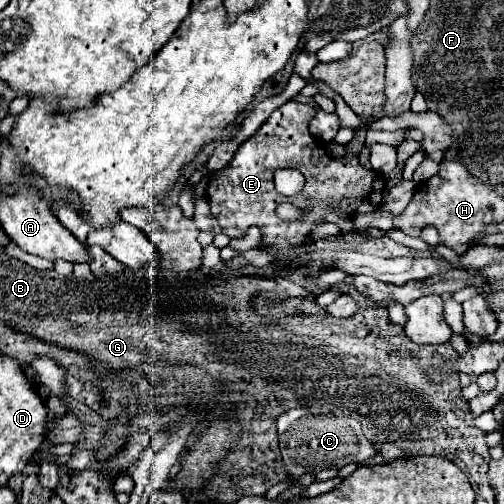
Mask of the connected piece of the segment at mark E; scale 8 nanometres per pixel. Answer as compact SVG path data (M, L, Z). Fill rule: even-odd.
M288 101L278 107L258 133L240 145L228 169L218 173L207 188L210 211L230 239L244 237L246 231L256 225L262 231L260 247L268 249L274 259L280 255L292 255L288 261L282 261L290 269L296 269L304 261L304 253L300 253L298 247L312 241L314 227L322 225L328 213L334 211L352 217L372 213L382 205L382 193L386 187L384 177L374 169L362 167L356 155L350 155L344 161L334 161L328 157L324 145L318 145L318 141L308 131L312 117L314 107L302 105L298 101ZM276 169L298 169L306 177L304 189L294 197L280 195L274 189ZM282 201L306 209L306 217L302 221L280 221L276 215L276 205Z

